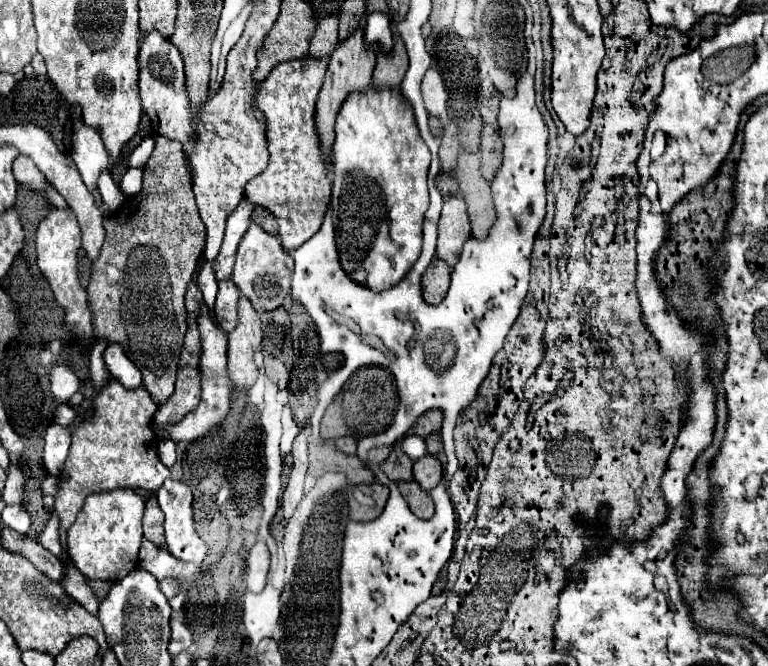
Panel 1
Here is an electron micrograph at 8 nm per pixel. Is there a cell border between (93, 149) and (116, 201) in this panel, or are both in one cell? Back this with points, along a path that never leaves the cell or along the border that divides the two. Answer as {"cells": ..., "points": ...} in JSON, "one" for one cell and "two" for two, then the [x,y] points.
{"cells":"two","points":[[106,209],[98,189],[98,183],[99,178],[102,176],[102,173],[105,173],[107,170],[110,170]]}

